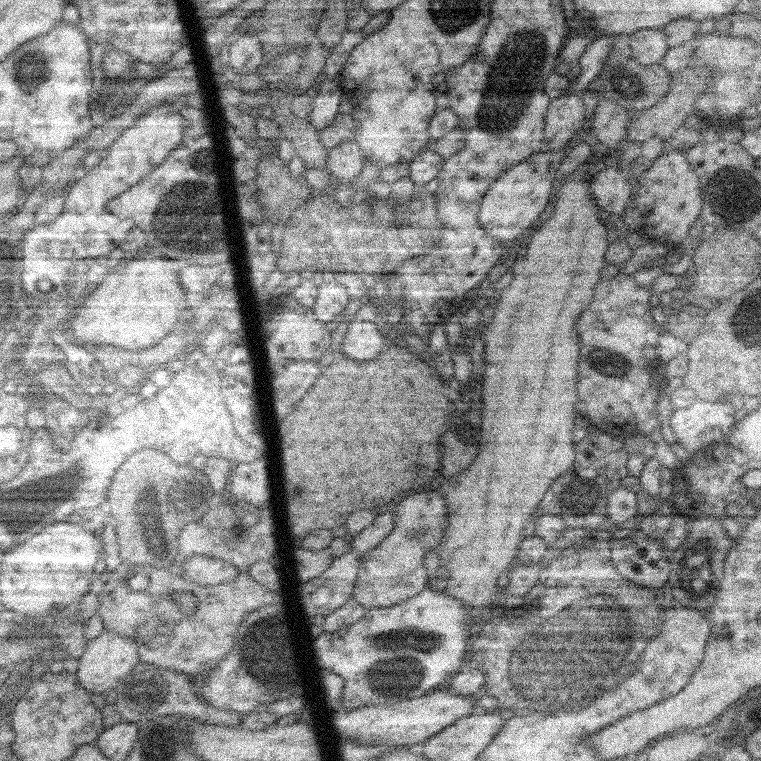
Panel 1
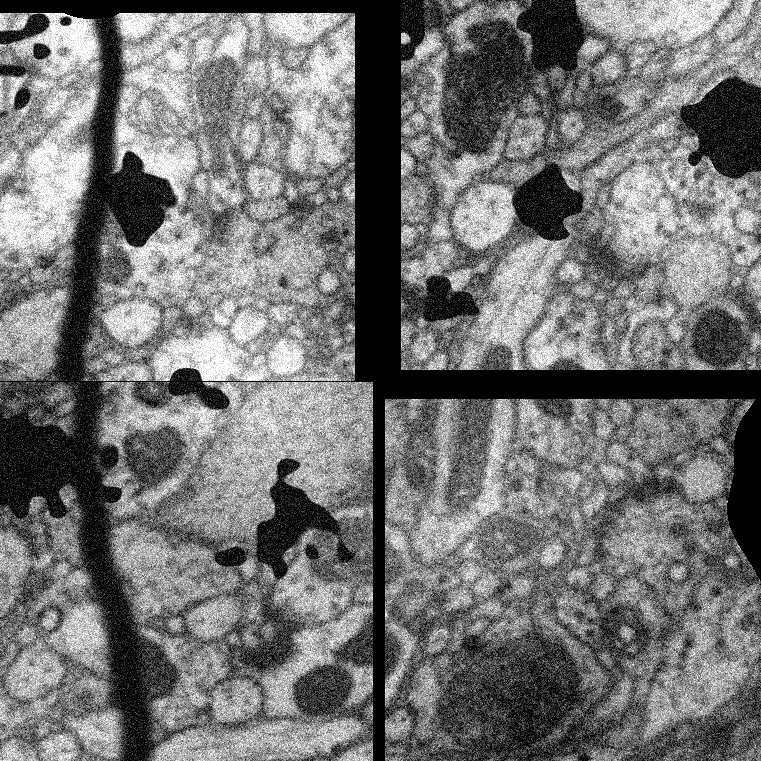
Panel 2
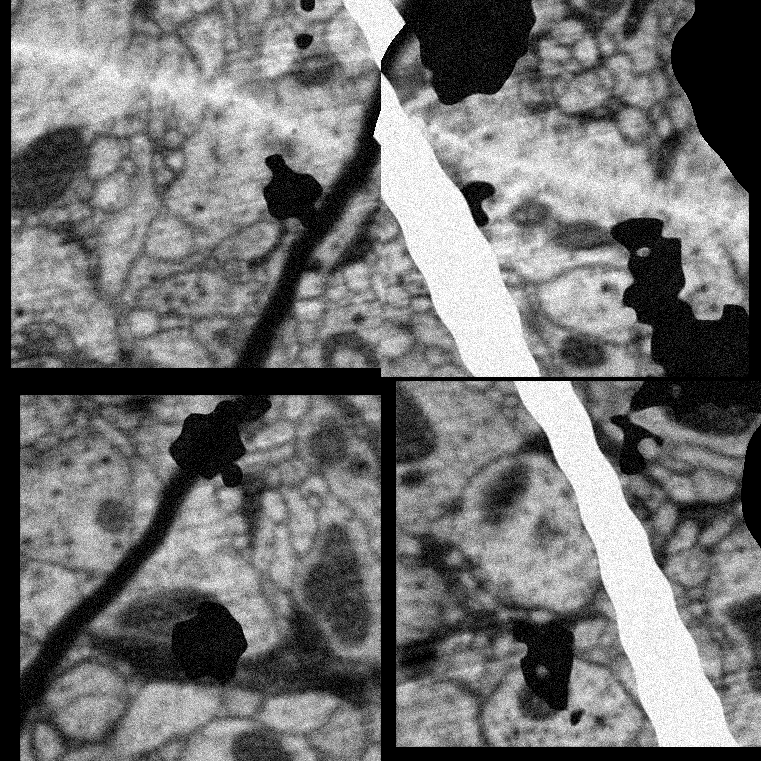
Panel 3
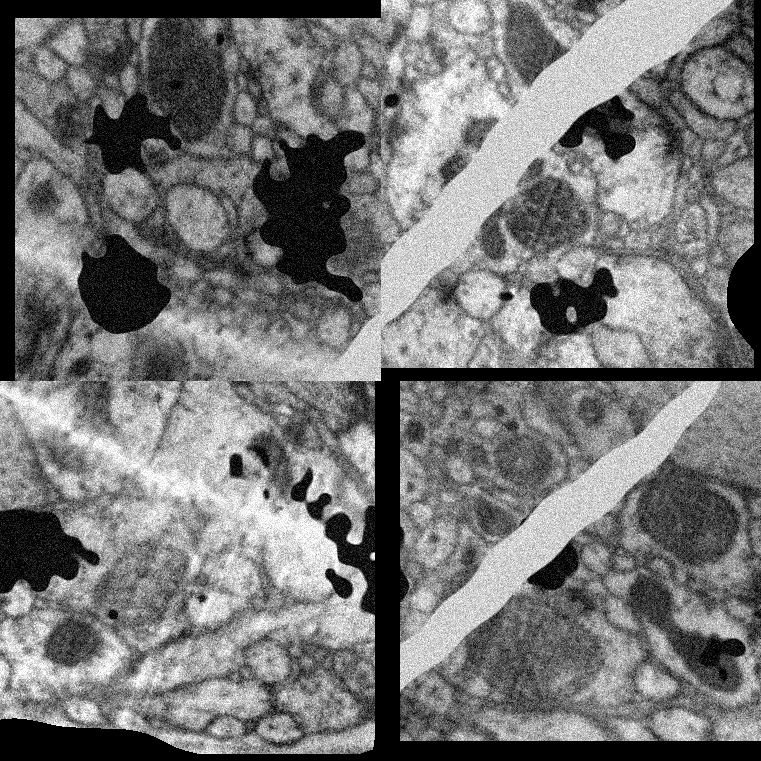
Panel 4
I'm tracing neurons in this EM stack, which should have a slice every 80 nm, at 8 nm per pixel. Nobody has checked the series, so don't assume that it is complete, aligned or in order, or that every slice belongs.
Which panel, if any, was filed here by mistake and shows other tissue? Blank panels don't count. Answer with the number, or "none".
3

